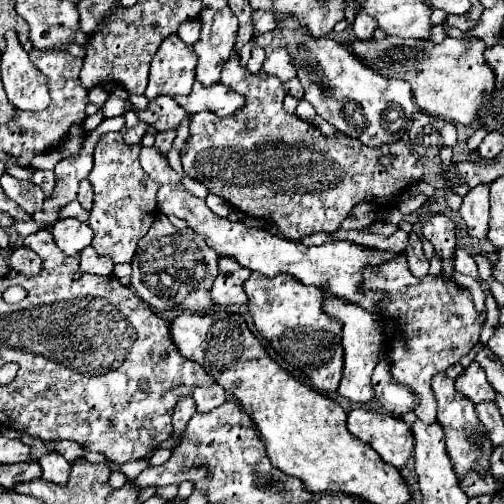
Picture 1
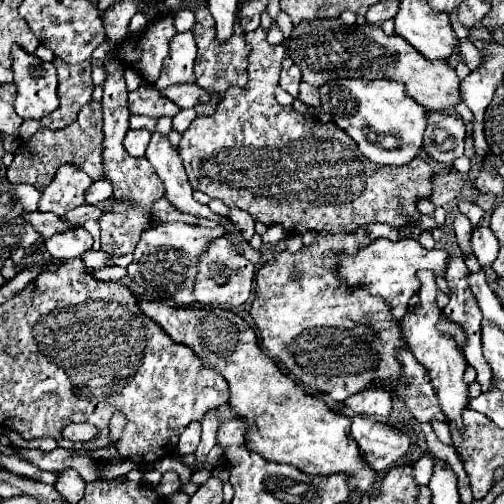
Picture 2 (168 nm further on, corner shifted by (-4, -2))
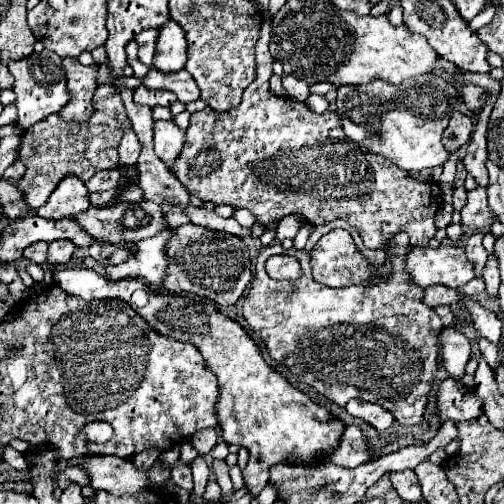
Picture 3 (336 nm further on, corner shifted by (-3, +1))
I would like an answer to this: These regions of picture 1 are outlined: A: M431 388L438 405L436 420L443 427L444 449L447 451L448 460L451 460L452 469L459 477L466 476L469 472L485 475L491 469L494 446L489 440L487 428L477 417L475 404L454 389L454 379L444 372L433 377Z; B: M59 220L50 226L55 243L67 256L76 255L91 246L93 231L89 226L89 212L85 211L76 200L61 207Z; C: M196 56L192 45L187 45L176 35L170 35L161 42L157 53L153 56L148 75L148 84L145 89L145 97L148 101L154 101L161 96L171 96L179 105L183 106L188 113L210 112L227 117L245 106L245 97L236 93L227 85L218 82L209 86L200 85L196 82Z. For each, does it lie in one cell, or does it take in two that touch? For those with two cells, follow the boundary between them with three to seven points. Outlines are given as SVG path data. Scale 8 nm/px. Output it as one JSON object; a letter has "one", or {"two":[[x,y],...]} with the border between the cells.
{"A":"one","B":{"two":[[60,218],[76,216],[81,220],[87,221]]},"C":{"two":[[195,81],[191,85],[191,90],[186,95],[173,97]]}}

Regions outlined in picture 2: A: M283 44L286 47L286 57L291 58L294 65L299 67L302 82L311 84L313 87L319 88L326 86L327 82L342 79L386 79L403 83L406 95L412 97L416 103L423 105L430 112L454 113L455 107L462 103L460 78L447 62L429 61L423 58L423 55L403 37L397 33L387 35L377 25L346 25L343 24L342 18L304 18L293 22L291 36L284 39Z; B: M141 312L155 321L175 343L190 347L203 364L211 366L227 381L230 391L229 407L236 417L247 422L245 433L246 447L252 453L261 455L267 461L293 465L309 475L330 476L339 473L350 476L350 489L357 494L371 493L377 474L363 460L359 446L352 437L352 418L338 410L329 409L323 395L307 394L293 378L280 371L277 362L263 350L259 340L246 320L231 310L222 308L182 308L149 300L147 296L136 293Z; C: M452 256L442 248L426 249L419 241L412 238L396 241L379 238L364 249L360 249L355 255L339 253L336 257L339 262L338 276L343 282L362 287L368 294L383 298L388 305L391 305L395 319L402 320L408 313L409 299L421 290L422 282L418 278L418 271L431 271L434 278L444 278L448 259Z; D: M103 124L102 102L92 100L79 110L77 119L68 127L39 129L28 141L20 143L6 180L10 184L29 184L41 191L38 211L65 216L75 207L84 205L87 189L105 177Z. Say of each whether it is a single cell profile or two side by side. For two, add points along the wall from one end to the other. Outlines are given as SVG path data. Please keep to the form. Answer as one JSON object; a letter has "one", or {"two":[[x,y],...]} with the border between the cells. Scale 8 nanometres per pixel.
{"A":"one","B":"one","C":"one","D":{"two":[[94,181],[82,169],[70,163],[64,163],[55,171],[52,179],[42,191]]}}

